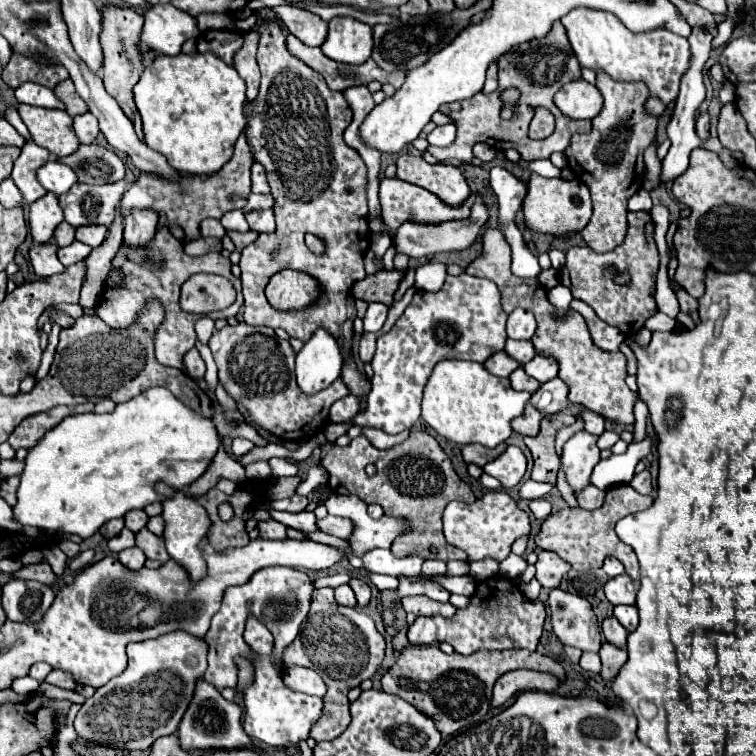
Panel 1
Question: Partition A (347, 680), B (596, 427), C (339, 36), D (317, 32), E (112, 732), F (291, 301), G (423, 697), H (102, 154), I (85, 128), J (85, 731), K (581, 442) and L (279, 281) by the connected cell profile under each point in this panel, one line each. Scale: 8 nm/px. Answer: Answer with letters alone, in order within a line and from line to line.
A
B
C
D
E J
F L
G
H
I
K

